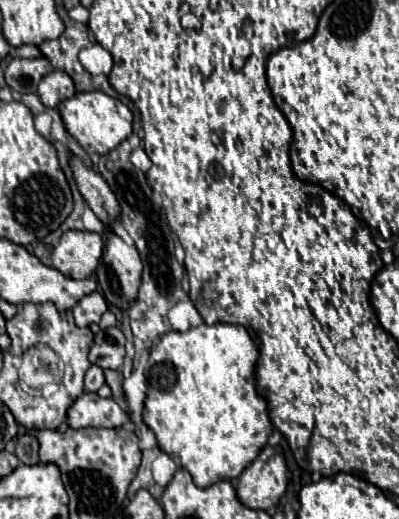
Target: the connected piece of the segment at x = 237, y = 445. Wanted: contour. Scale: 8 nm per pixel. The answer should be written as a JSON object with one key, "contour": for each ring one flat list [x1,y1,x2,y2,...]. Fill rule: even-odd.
{"contour":[[201,324,187,332,167,332,149,354,143,420,153,428,159,448,167,452,177,466,189,470,199,488,213,486,219,480,237,480,239,474,257,458,273,432,267,400,255,390,257,358,257,344,249,332,237,324]]}

